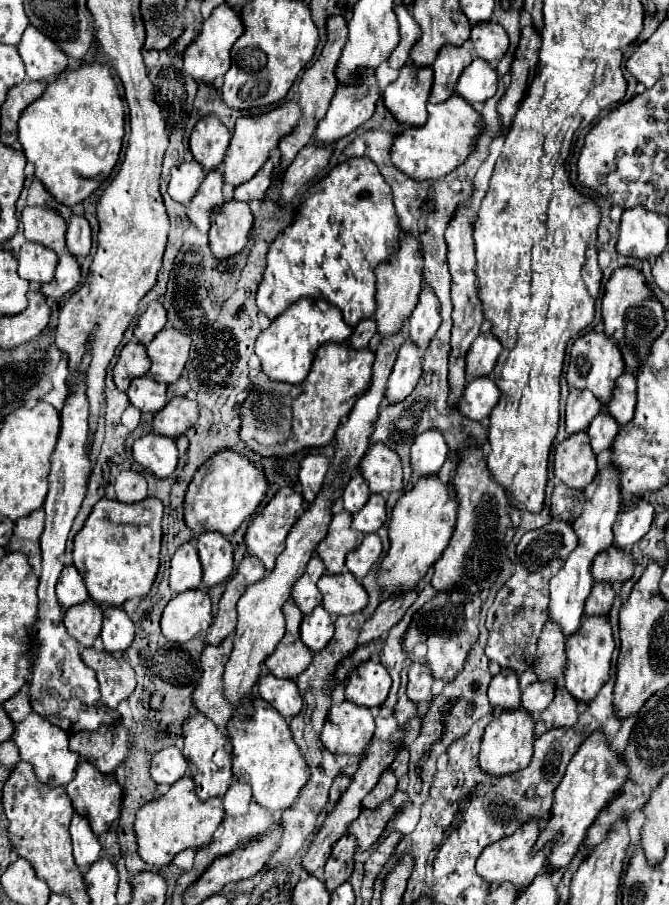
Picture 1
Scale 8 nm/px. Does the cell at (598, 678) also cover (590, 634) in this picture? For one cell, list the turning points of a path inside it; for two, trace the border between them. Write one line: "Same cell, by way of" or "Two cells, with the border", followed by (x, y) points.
Same cell, by way of (594, 668)

